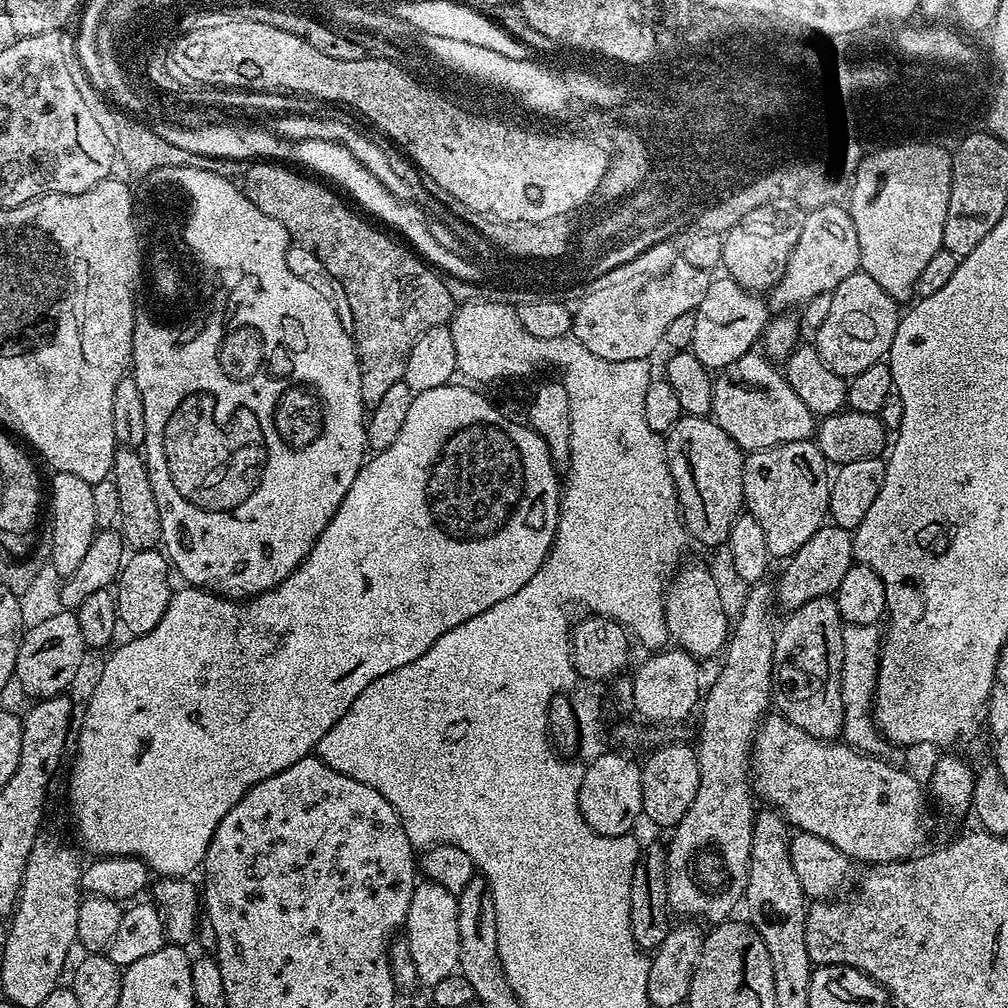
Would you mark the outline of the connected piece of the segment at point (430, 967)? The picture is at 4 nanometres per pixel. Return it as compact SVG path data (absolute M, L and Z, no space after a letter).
M429 879L417 883L410 898L410 910L404 919L402 936L410 948L410 958L414 962L421 985L431 986L442 982L442 978L459 969L456 898L457 893L446 890L446 886L435 884Z

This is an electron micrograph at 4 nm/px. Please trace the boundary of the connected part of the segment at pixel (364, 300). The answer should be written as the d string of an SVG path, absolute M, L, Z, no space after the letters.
M252 162L244 169L243 180L242 191L250 198L250 202L254 202L254 206L258 206L262 214L277 220L295 243L297 240L298 243L305 244L320 259L321 266L340 283L344 300L348 303L348 312L352 315L350 336L356 341L356 357L360 363L362 402L366 406L377 404L386 394L386 390L394 386L394 382L403 380L410 350L414 350L414 342L418 342L418 338L422 338L426 330L439 324L447 325L451 321L454 301L447 290L445 277L436 268L425 263L407 243L381 230L359 211L351 212L335 196L337 193L331 187L303 171L293 170L280 162Z

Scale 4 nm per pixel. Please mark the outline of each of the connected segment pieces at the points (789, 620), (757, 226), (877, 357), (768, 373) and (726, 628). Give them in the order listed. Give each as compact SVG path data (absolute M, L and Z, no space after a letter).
M823 596L822 598L814 598L810 602L806 602L802 606L798 606L794 611L787 613L783 617L784 621L779 621L776 629L776 641L772 647L772 690L774 693L774 708L781 716L785 716L794 726L798 726L798 730L806 730L806 734L810 734L819 740L835 741L844 730L844 707L842 706L842 666L844 665L844 630L845 625L838 614L838 606L832 596Z
M759 210L746 214L738 223L723 233L724 259L722 268L743 288L757 294L767 293L776 287L788 265L790 254L798 242L799 223L776 224L771 211Z
M863 270L850 274L850 278L832 292L830 314L826 314L826 322L814 332L814 347L822 362L831 372L845 378L862 374L866 366L881 363L894 342L894 330L898 330L902 312L896 308L899 308L897 301L892 300L870 274Z
M751 352L734 361L713 381L711 417L744 452L811 439L816 417L790 389L783 373L769 359L757 354Z
M687 564L675 573L674 579L667 585L664 593L664 617L675 647L703 658L714 655L716 651L719 653L725 647L730 636L730 620L724 617L720 588L711 570L700 564Z

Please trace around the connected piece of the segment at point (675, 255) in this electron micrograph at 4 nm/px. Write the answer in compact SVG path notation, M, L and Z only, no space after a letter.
M675 243L661 244L656 254L656 260L638 269L633 276L609 279L609 284L586 293L584 301L575 306L570 332L590 354L598 354L598 358L606 358L606 362L648 360L651 352L664 344L666 326L670 326L678 314L695 312L702 298L706 298L709 273L690 266L690 262L680 256Z

